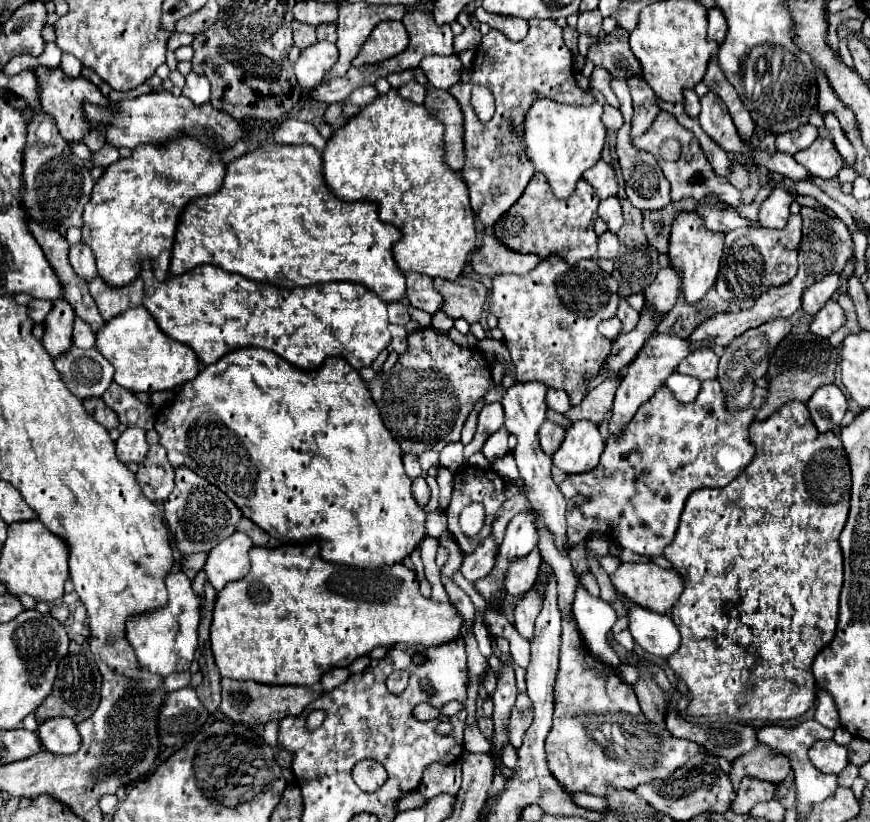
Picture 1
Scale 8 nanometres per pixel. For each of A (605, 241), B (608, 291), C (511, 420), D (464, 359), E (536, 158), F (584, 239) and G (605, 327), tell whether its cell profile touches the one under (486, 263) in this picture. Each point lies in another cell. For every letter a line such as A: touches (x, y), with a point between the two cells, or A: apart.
A: apart
B: touches (516, 273)
C: apart
D: apart
E: apart
F: touches (513, 249)
G: apart

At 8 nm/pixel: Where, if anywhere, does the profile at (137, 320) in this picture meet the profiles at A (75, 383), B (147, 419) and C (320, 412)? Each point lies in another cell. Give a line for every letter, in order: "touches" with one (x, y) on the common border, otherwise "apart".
A: touches (107, 362)
B: touches (123, 387)
C: touches (195, 377)

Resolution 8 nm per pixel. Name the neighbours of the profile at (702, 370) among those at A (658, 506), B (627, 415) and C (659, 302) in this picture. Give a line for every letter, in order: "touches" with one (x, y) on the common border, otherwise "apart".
A: touches (708, 379)
B: touches (680, 360)
C: apart

